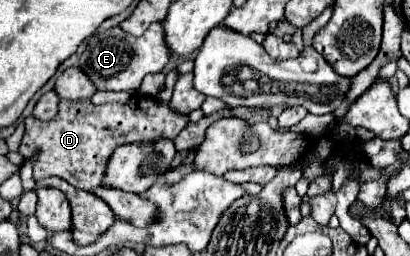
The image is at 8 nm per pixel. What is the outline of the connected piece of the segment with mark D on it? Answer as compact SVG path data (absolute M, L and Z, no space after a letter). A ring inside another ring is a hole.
M133 96L127 104L103 104L95 106L89 100L83 102L59 102L59 112L53 120L43 122L33 116L25 118L27 128L21 140L19 152L25 162L33 156L37 158L33 164L33 178L49 178L59 176L67 180L71 186L81 190L95 190L101 182L103 166L111 152L121 144L131 142L157 142L161 138L173 140L189 122L189 118L177 118L171 114L167 104L159 104L155 98Z

